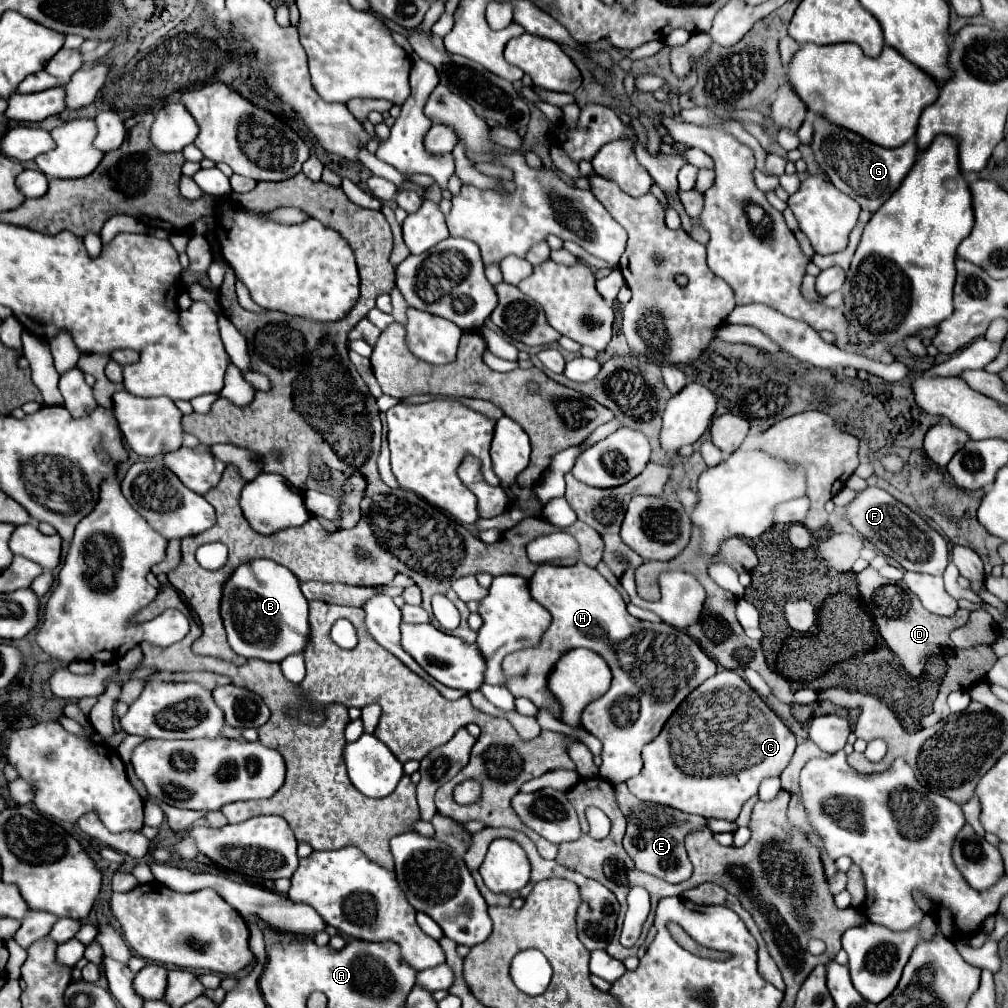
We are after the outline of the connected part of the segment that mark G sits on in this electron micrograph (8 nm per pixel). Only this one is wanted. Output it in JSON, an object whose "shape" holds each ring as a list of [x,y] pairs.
{"shape":[[[815,115],[813,153],[819,169],[829,177],[829,181],[837,189],[853,197],[863,209],[869,209],[871,213],[875,213],[893,195],[893,191],[901,185],[909,169],[913,167],[917,157],[917,145],[915,141],[909,141],[895,149],[879,147],[863,139],[861,135],[831,123],[827,117]]]}

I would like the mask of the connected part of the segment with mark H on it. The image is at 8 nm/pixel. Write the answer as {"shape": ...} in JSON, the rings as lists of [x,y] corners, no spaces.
{"shape":[[[577,563],[573,567],[539,565],[537,573],[529,579],[529,589],[531,589],[533,599],[537,603],[541,603],[545,609],[549,609],[549,613],[553,615],[553,623],[545,631],[545,635],[537,647],[523,649],[523,651],[517,651],[517,653],[511,653],[509,657],[505,657],[505,661],[503,661],[503,669],[505,669],[505,677],[507,677],[505,687],[515,697],[529,698],[538,709],[541,707],[549,709],[553,716],[560,720],[561,706],[545,685],[549,671],[559,661],[559,657],[569,649],[587,647],[587,649],[599,653],[607,661],[607,665],[613,673],[613,683],[601,699],[595,699],[585,707],[581,725],[585,731],[589,731],[603,743],[603,753],[601,753],[603,765],[599,767],[599,775],[603,779],[607,779],[609,783],[623,783],[643,769],[643,761],[641,761],[643,745],[653,741],[661,733],[667,717],[701,681],[713,677],[713,673],[717,671],[717,665],[713,659],[709,659],[705,653],[701,653],[699,645],[685,631],[675,629],[667,623],[641,621],[641,619],[635,619],[633,615],[629,615],[627,605],[625,605],[623,597],[619,595],[619,591],[613,585],[609,585],[607,579],[601,577],[597,569],[591,569],[585,563]]]}

